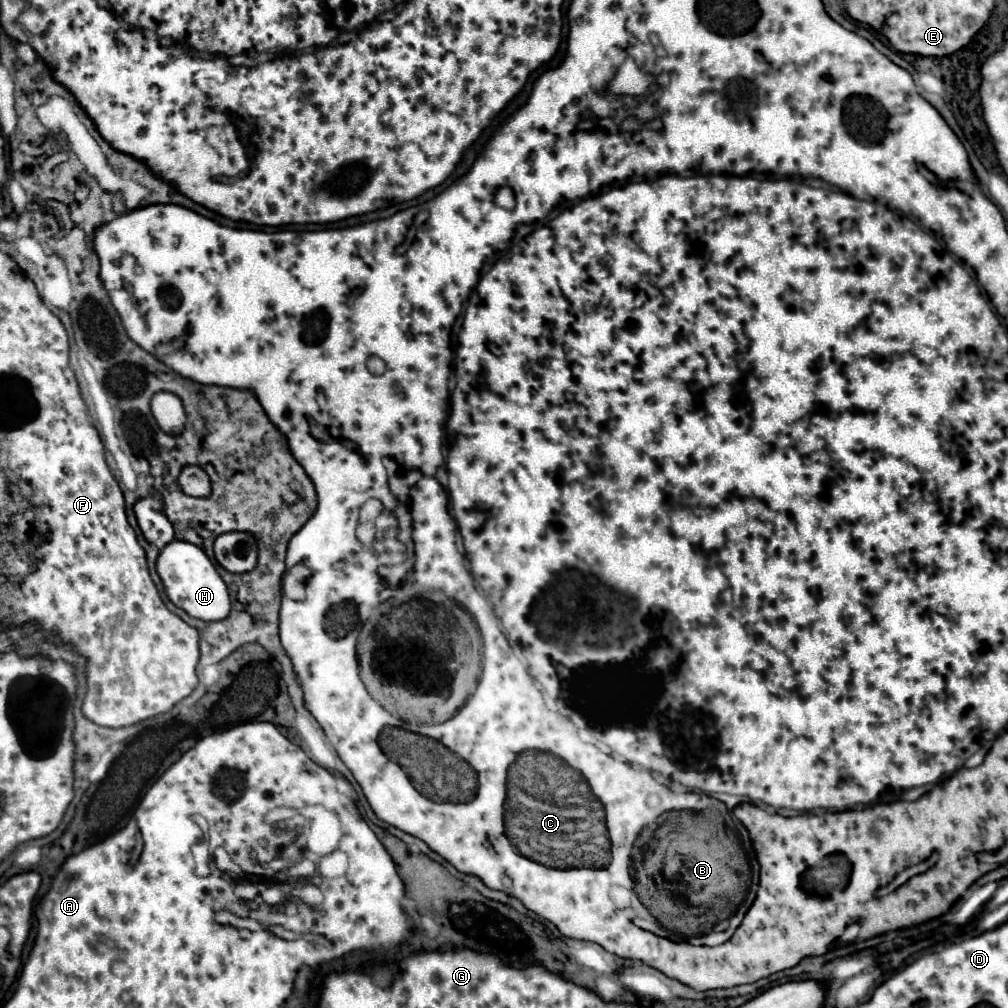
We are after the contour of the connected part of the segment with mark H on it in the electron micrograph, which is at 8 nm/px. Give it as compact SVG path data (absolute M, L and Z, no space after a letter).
M170 541L162 551L160 557L156 561L156 571L166 587L166 595L168 599L184 609L190 617L200 619L200 621L222 621L228 617L230 613L230 595L228 595L228 587L222 581L222 577L218 575L216 567L212 565L212 561L208 559L208 555L188 543L188 541Z

